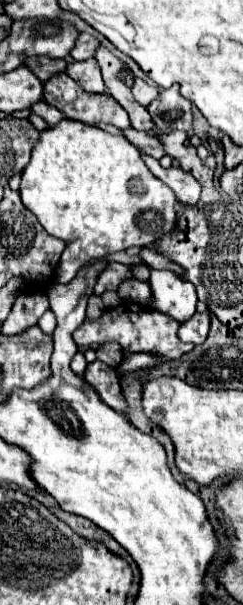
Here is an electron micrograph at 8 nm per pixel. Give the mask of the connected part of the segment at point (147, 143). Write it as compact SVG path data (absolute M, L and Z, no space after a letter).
M123 128L121 132L123 132L123 136L125 136L131 144L135 144L135 146L139 148L139 152L149 154L149 156L153 156L153 158L157 158L157 160L163 156L163 150L159 150L159 142L155 142L155 138L151 138L149 134L137 132L137 130L133 130L133 128Z

